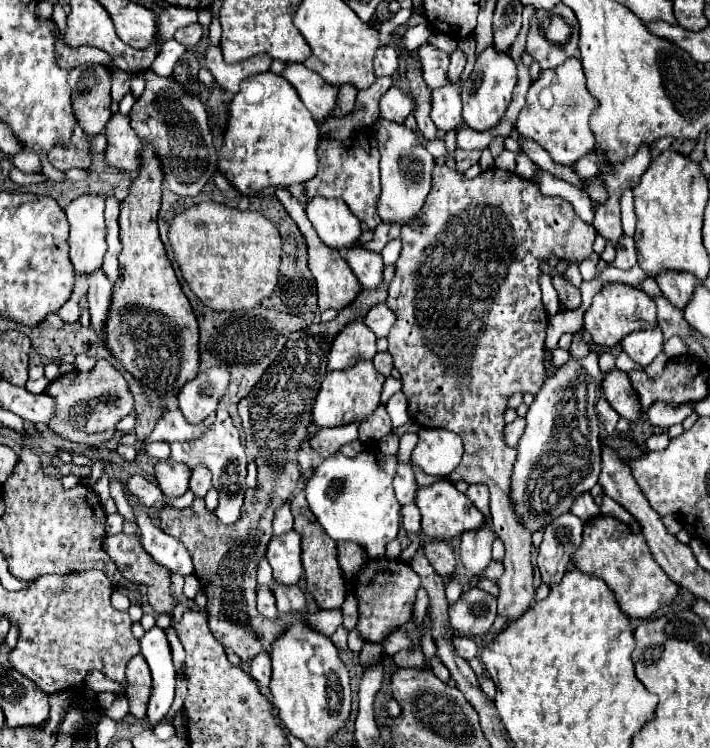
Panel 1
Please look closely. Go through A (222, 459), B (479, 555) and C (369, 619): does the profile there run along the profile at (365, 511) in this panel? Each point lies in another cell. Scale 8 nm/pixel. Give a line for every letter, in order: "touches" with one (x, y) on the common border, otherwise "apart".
A: apart
B: apart
C: touches (376, 559)

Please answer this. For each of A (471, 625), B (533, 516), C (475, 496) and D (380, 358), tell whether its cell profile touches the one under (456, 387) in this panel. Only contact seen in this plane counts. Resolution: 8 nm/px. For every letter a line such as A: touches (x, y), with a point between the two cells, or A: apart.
A: touches (497, 605)
B: touches (512, 498)
C: touches (489, 493)
D: touches (392, 357)

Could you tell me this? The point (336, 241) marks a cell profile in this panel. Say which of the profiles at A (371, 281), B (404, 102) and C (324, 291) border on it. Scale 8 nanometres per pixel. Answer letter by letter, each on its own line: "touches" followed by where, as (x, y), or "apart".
A: touches (349, 247)
B: apart
C: touches (316, 232)

